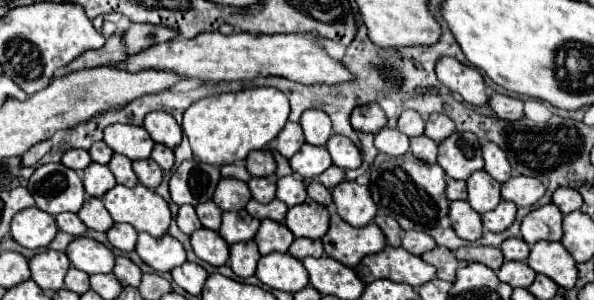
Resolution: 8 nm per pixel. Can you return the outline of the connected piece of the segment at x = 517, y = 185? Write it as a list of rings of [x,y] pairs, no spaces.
[[[516,175],[502,185],[502,199],[512,201],[518,207],[528,207],[534,205],[544,195],[544,191],[546,187],[536,177]]]

